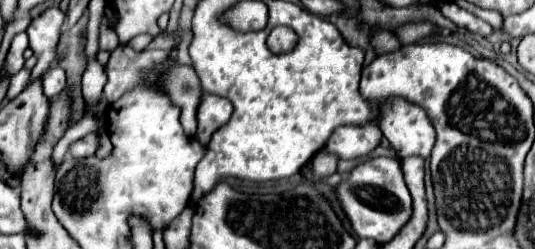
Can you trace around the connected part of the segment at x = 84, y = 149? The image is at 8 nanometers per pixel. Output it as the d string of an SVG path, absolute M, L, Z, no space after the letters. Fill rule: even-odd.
M88 133L84 139L70 145L72 157L92 157L98 149L98 133Z

